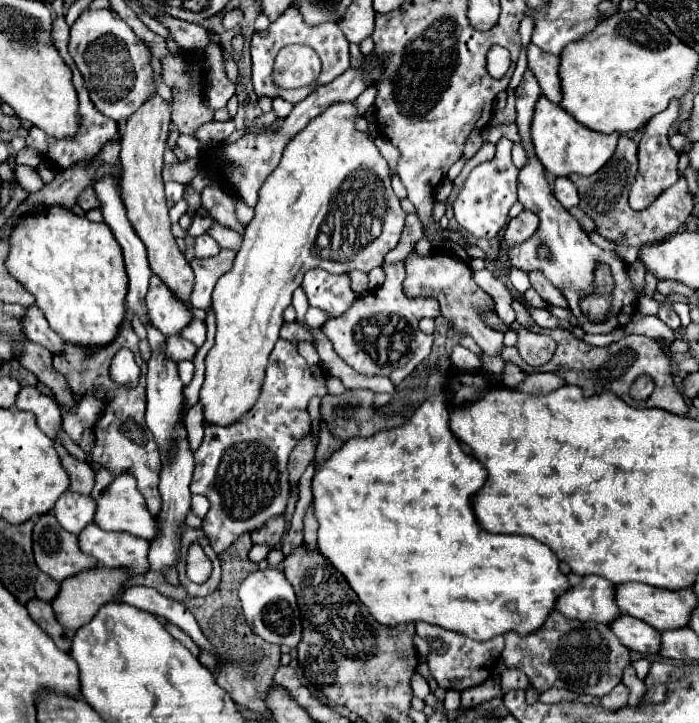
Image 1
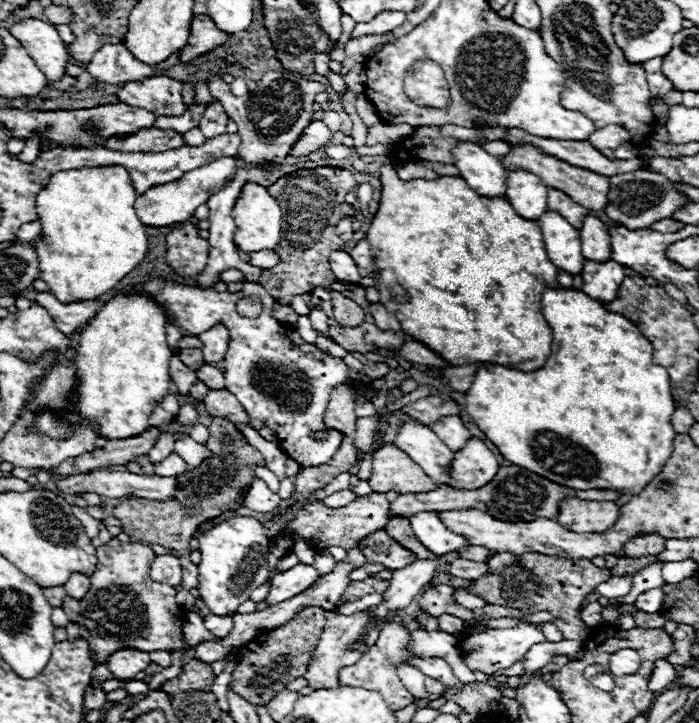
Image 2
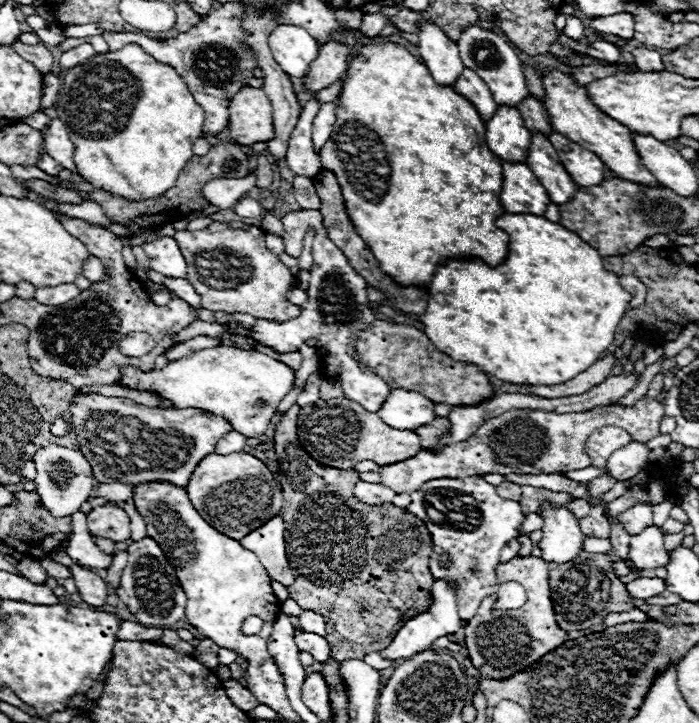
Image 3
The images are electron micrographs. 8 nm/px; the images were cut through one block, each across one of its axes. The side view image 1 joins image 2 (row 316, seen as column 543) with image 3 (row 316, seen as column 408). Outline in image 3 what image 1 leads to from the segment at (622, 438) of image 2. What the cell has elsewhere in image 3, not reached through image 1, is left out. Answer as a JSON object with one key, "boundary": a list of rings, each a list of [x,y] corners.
{"boundary":[[[504,214],[496,220],[496,226],[502,228],[506,234],[510,234],[508,258],[498,268],[488,268],[484,262],[478,262],[478,260],[450,260],[448,264],[438,266],[438,270],[434,272],[434,278],[430,282],[430,288],[428,288],[430,298],[428,298],[426,312],[418,316],[418,320],[424,324],[424,334],[430,338],[430,342],[438,350],[448,354],[452,360],[472,362],[472,364],[480,366],[486,374],[492,374],[492,376],[500,378],[502,382],[516,384],[516,386],[542,386],[542,384],[556,386],[556,384],[564,384],[564,382],[576,378],[576,374],[586,372],[608,350],[608,346],[614,340],[614,332],[618,328],[618,322],[624,316],[628,302],[632,300],[632,294],[626,292],[620,286],[616,274],[604,270],[598,250],[594,250],[578,234],[566,230],[564,226],[554,224],[554,222],[546,220],[544,216],[534,216],[534,214],[530,214],[530,216],[528,214]]]}

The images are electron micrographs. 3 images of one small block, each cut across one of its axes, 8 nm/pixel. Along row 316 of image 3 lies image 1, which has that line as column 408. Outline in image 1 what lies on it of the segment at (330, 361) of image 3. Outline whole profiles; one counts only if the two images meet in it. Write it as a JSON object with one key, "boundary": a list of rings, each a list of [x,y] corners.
{"boundary":[[[404,262],[383,266],[388,272],[388,280],[374,292],[360,296],[352,308],[322,326],[322,332],[332,342],[336,354],[364,376],[388,376],[394,386],[400,386],[414,368],[430,354],[432,336],[418,330],[418,322],[424,316],[440,316],[440,308],[432,298],[408,298],[404,292]]]}

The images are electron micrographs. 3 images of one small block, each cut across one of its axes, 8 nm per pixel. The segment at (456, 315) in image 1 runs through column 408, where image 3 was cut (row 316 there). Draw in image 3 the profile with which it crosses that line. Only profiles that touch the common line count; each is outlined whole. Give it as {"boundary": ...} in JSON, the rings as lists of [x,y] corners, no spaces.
{"boundary":[[[212,224],[204,230],[180,230],[174,234],[186,262],[188,282],[202,296],[202,306],[212,312],[242,312],[254,318],[286,322],[300,314],[300,306],[286,300],[290,288],[296,288],[296,276],[264,244],[264,230],[232,230],[226,224]]]}

